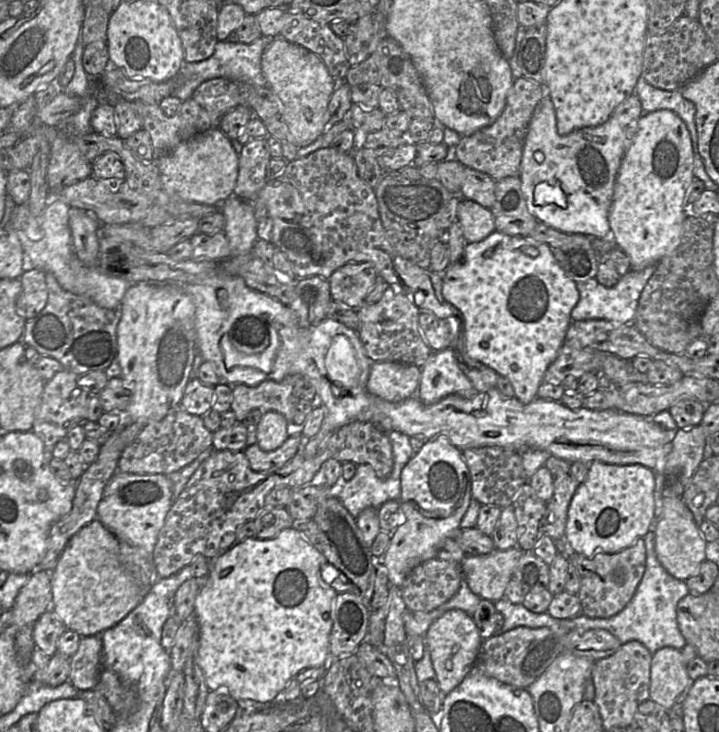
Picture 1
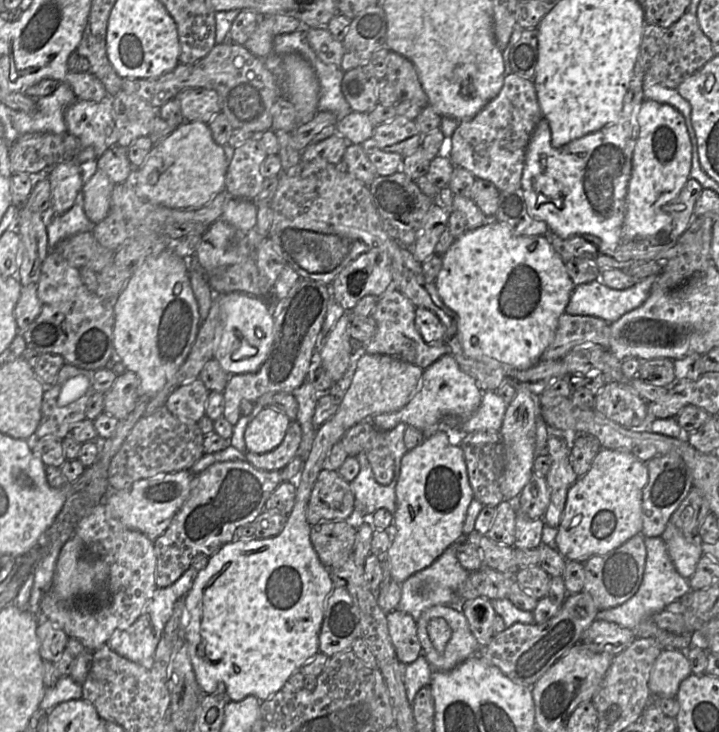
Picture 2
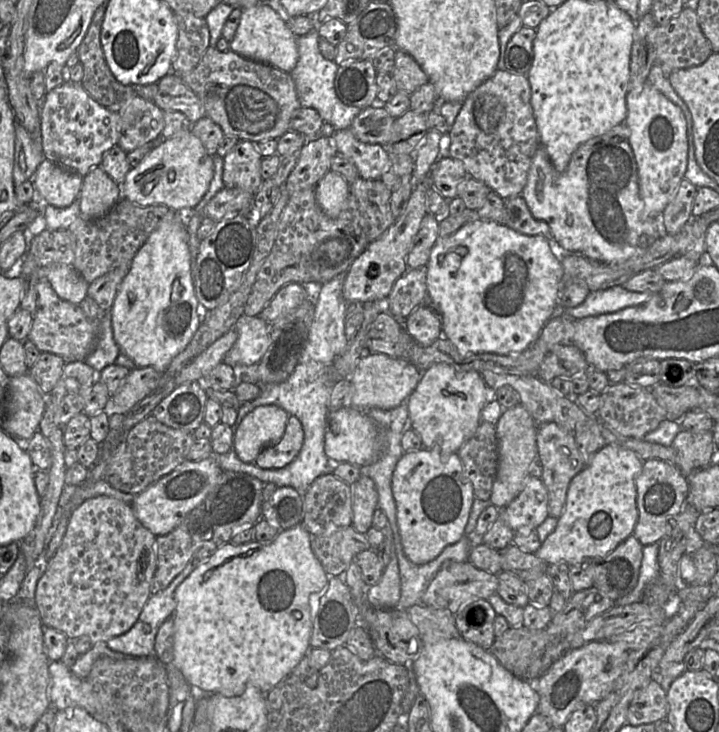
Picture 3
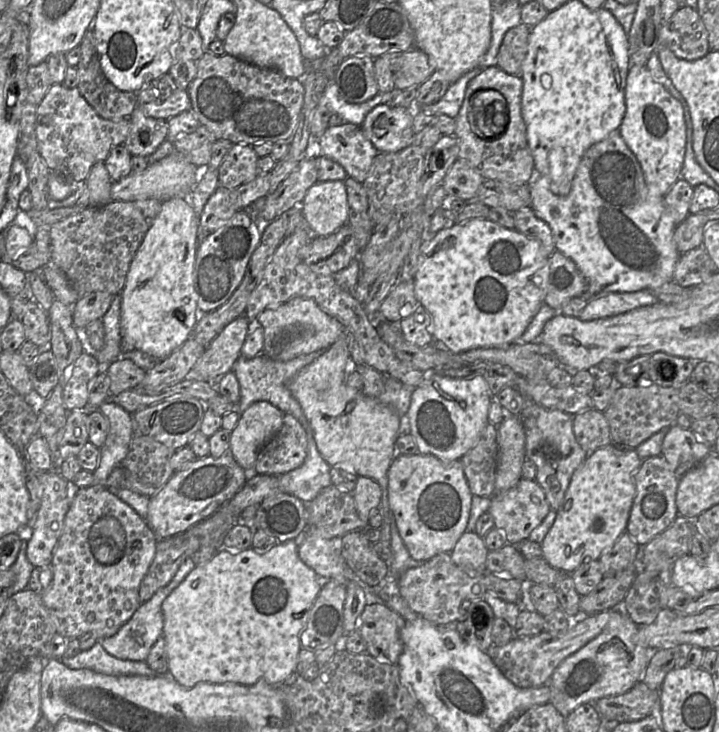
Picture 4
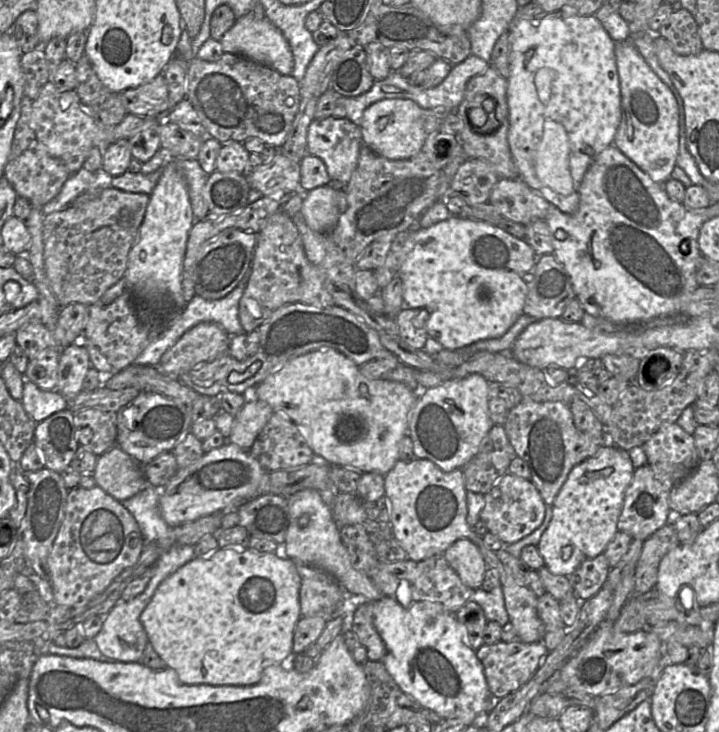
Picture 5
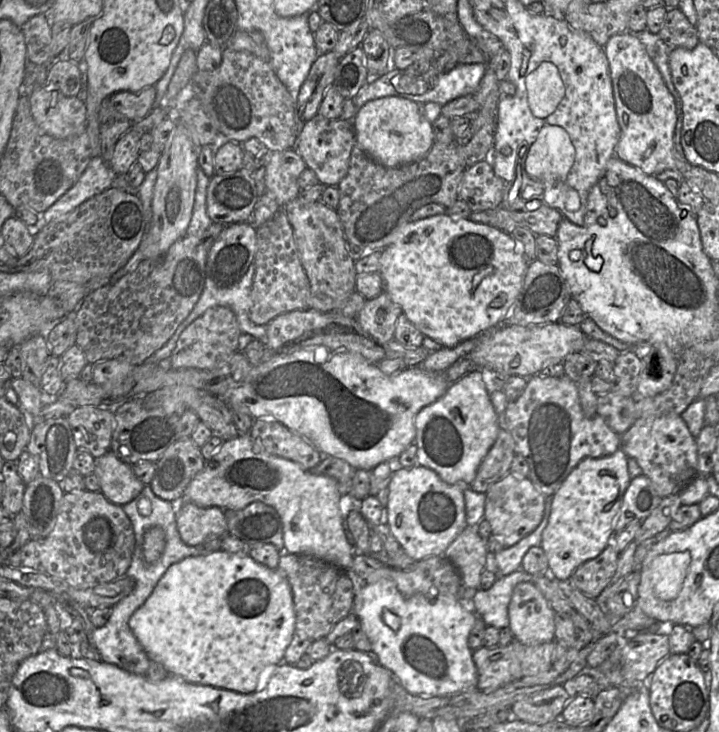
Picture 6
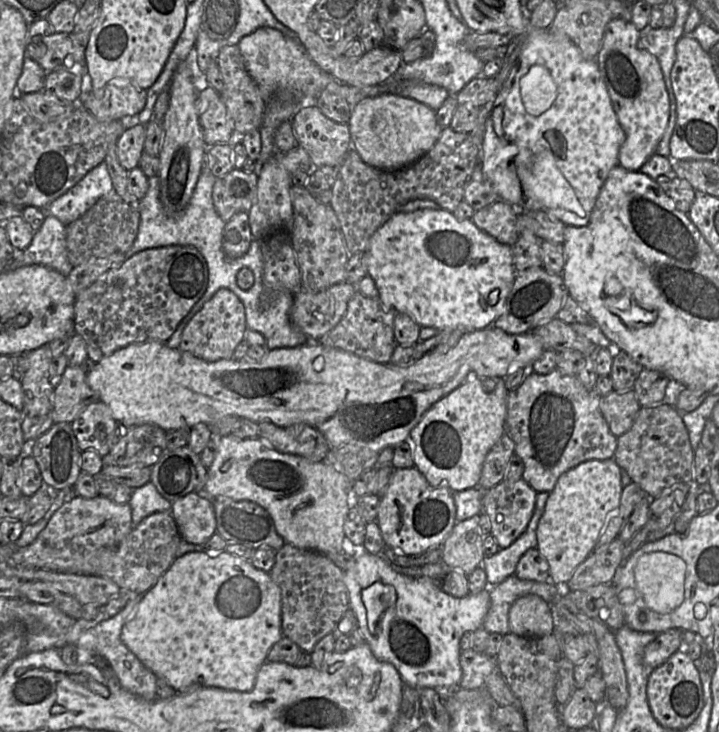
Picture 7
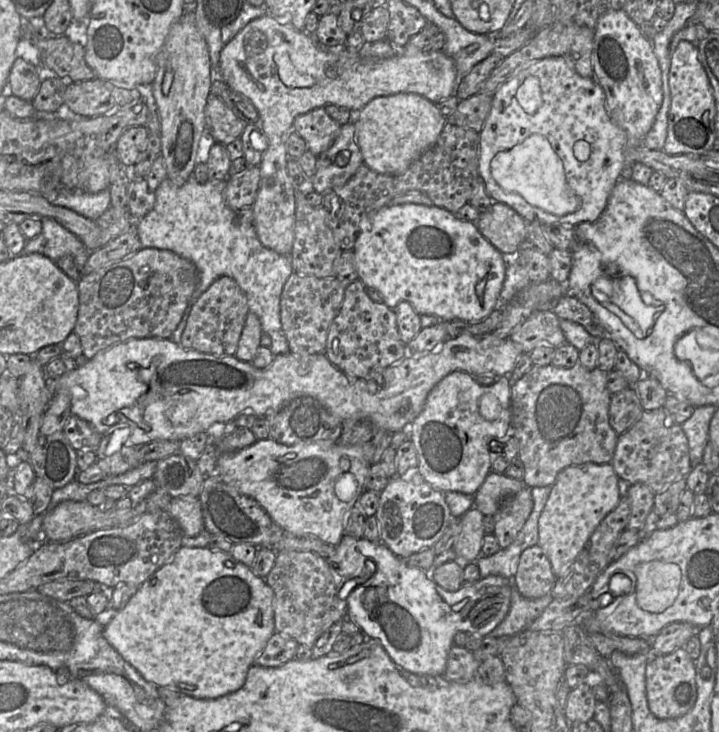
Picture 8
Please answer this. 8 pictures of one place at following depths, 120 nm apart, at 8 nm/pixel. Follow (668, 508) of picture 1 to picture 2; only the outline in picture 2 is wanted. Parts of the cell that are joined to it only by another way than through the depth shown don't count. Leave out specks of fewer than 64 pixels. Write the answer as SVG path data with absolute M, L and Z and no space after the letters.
M670 520L661 537L666 543L667 551L678 573L689 579L703 555L701 538L687 539Z

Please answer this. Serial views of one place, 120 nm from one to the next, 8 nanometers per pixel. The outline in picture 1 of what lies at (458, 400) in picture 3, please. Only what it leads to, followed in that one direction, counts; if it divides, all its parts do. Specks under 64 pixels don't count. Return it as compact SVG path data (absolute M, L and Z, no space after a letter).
M450 348L433 352L421 367L416 397L425 405L435 404L449 395L471 398L475 393Z

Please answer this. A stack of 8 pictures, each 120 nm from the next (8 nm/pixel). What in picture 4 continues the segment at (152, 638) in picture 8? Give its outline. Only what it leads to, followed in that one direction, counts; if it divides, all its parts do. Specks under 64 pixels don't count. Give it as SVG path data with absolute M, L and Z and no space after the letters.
M300 537L282 543L277 542L267 551L257 551L252 547L243 551L233 551L226 548L219 549L208 562L196 565L185 579L166 597L162 604L164 617L162 636L166 642L168 674L181 686L192 688L199 683L252 685L260 681L271 686L277 686L295 672L298 655L302 649L300 635L306 626L308 613L323 587L323 580L299 558L299 542Z

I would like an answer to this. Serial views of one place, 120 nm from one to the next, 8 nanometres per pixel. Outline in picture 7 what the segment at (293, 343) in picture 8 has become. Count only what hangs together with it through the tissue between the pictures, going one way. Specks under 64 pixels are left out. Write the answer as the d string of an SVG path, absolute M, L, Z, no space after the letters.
M344 281L317 293L300 289L293 296L293 305L290 310L291 321L308 337L308 341L319 341L344 316L349 300L358 290L356 285Z

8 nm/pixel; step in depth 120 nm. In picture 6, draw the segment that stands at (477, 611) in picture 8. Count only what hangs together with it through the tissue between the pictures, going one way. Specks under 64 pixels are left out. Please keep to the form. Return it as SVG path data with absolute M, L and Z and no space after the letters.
M380 579L365 584L355 592L353 610L371 643L371 654L390 670L401 686L411 694L422 697L449 696L477 690L478 672L468 637L476 620L476 613L459 598L438 595L429 599L422 594L403 596L393 581Z

